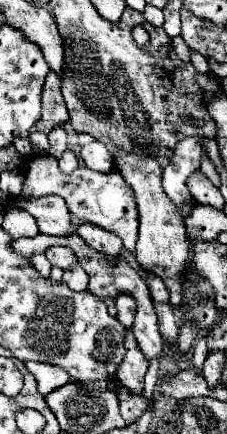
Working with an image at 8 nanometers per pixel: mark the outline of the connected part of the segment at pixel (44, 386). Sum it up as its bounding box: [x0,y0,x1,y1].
[25,360,71,396]

